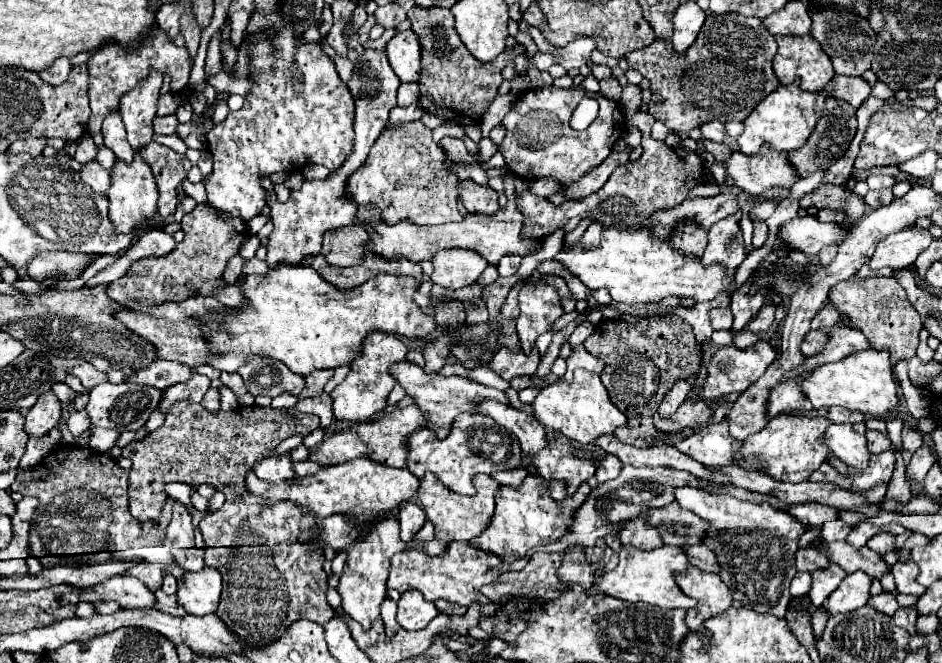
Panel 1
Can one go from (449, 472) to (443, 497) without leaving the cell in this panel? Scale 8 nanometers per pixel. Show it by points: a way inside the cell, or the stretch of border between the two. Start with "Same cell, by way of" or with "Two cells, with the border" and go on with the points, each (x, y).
Two cells, with the border (420, 479), (426, 471), (429, 471), (449, 490), (462, 495), (474, 496), (475, 491), (472, 485), (472, 477), (478, 473), (490, 475)

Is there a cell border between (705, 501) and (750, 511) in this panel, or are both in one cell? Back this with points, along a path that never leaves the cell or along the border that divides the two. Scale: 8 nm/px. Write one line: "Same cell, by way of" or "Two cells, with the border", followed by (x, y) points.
Same cell, by way of (728, 501)

